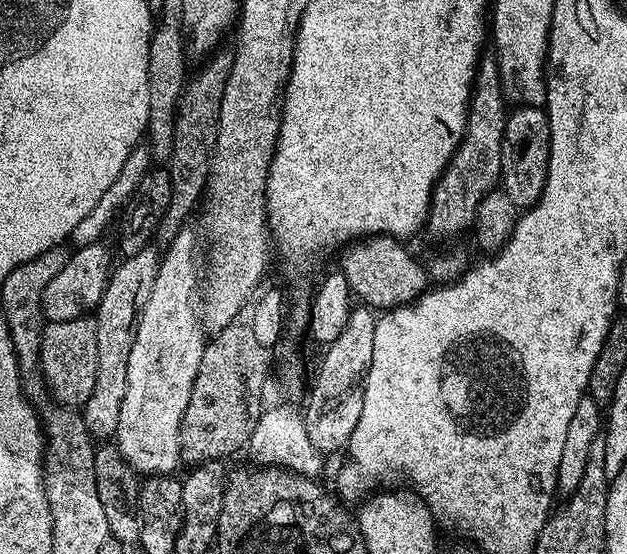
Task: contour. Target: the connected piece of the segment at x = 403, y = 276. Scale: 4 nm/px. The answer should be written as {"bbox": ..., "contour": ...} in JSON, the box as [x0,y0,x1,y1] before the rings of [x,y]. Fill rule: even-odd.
{"bbox":[338,235,429,311],"contour":[[[369,235],[349,244],[339,254],[338,272],[344,276],[353,294],[373,310],[387,311],[407,305],[429,288],[429,270],[425,266],[423,269],[400,245],[403,244],[395,237]]]}

